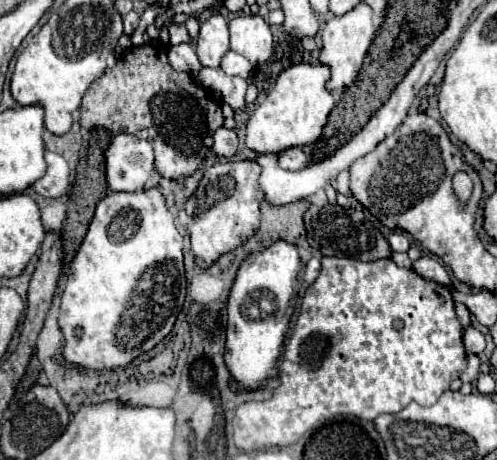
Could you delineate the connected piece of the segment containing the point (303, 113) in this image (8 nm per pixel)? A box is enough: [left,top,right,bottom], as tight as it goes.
[245,63,335,155]

